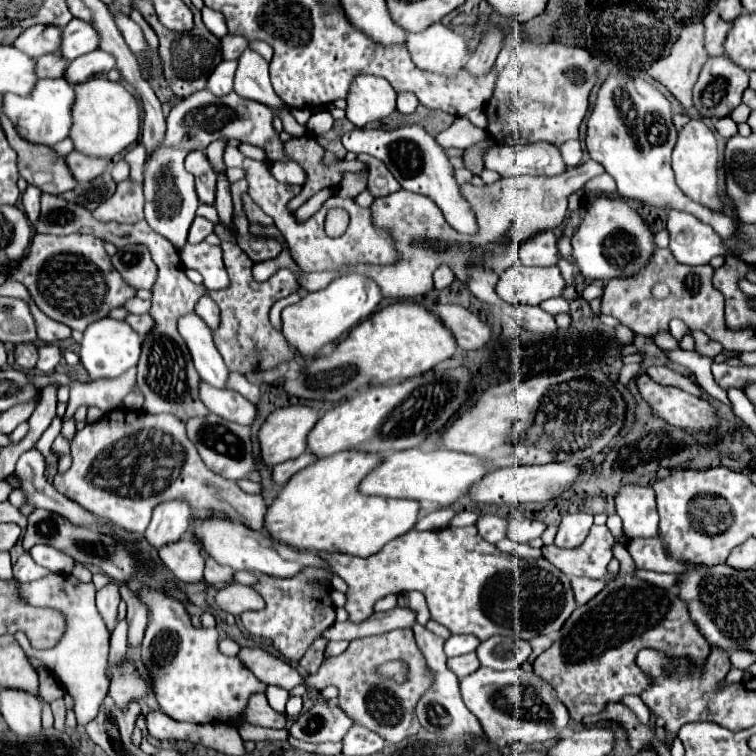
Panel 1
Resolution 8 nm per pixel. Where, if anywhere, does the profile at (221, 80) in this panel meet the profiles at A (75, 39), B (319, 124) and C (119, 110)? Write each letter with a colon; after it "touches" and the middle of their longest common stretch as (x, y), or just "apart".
A: apart
B: apart
C: apart

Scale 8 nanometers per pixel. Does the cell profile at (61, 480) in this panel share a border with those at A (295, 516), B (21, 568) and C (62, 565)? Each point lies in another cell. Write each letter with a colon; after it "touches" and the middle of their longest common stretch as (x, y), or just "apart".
A: touches (263, 521)
B: apart
C: apart

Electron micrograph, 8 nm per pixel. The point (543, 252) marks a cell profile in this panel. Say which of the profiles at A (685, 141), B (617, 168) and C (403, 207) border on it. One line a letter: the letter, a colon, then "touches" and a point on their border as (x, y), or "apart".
A: apart
B: apart
C: touches (532, 237)

